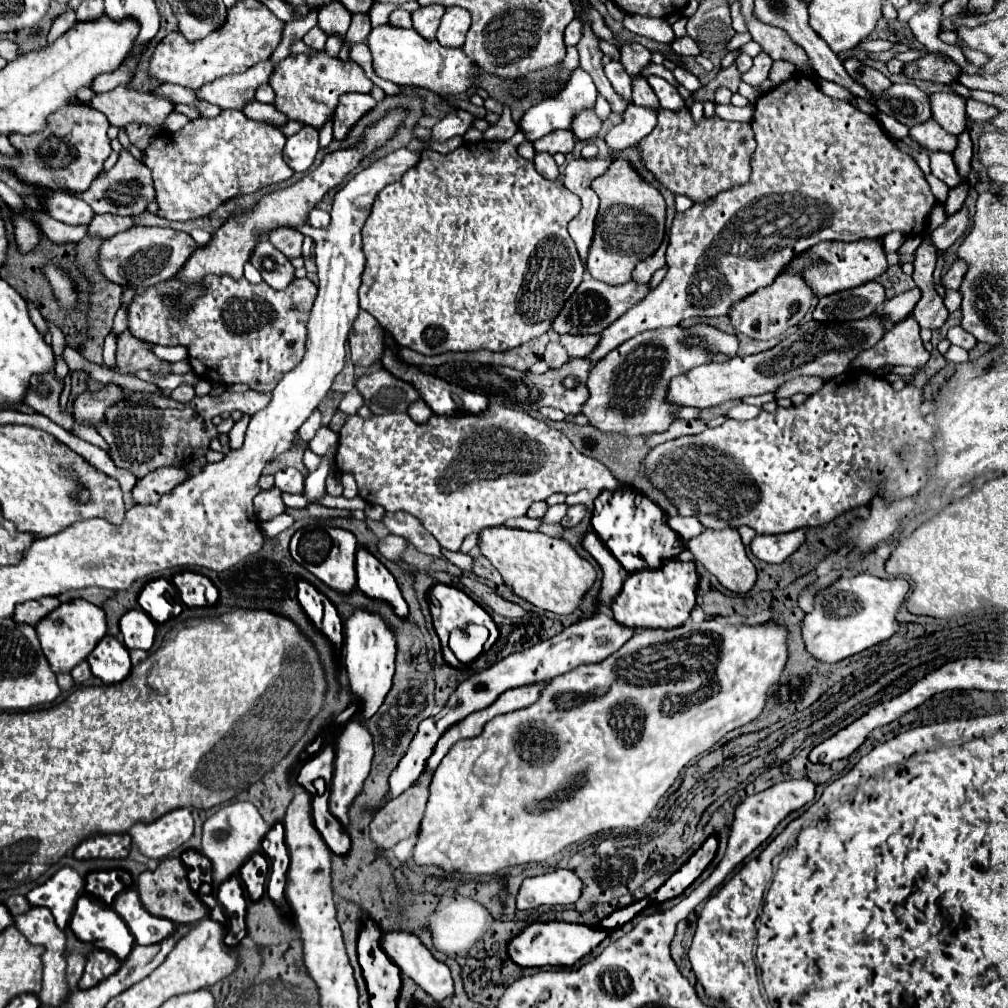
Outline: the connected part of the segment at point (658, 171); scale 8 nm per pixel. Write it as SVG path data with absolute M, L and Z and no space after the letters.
M662 108L656 130L642 138L636 148L646 170L650 170L666 190L688 196L700 204L714 198L722 190L742 186L750 180L750 160L756 150L756 140L750 124L730 122L716 114L710 118L702 116L702 120L696 122L688 108L678 112Z

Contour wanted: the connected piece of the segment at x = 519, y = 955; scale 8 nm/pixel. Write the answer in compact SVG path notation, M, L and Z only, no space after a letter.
M534 922L508 944L510 958L520 966L574 966L588 956L610 932L598 926L570 922Z

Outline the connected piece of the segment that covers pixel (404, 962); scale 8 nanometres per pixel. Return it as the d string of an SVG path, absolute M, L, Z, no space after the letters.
M390 932L390 934L384 934L382 936L382 950L402 970L404 976L412 978L436 1002L442 1002L442 1000L454 996L454 980L450 976L450 968L444 962L438 962L430 954L430 950L414 934L406 934L406 932Z

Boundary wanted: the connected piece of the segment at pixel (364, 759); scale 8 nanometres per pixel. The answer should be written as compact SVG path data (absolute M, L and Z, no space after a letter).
M352 720L346 724L338 736L336 736L336 760L334 760L334 778L332 778L332 788L330 788L330 810L334 810L334 816L342 822L348 824L348 806L356 798L356 794L362 790L362 784L370 772L370 762L372 762L374 746L372 746L372 734L366 724Z

